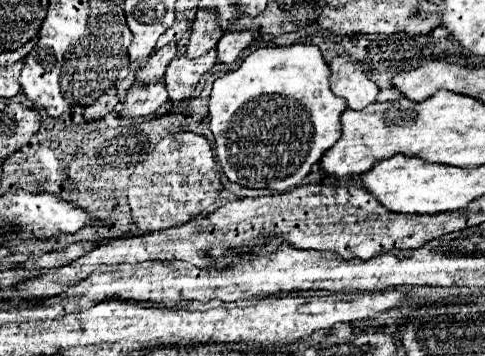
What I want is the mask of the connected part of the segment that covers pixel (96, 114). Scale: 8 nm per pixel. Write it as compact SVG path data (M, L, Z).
M105 93L105 95L101 95L93 105L89 105L89 107L85 107L85 113L83 113L83 117L87 119L87 121L95 121L95 119L103 119L107 113L111 113L113 111L113 107L119 103L119 99L117 99L117 95L109 95L109 93Z

